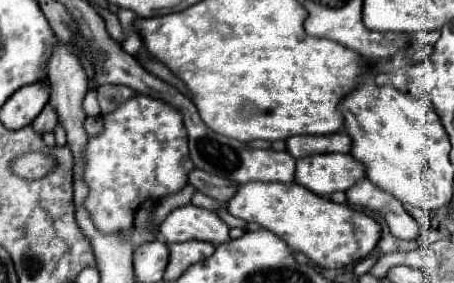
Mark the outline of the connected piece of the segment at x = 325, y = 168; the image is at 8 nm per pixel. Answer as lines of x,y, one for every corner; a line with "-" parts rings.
315,154
299,158
295,170
295,182
323,198
337,190
349,190
363,176
363,164
351,154

